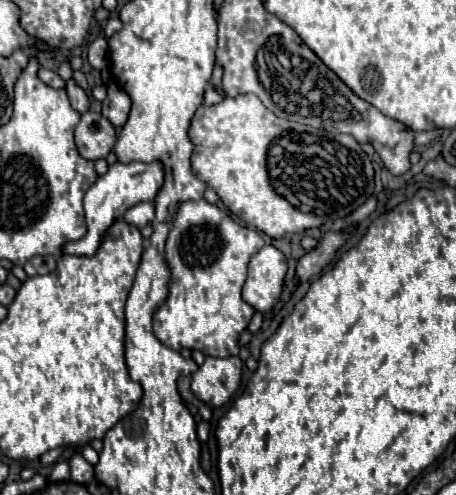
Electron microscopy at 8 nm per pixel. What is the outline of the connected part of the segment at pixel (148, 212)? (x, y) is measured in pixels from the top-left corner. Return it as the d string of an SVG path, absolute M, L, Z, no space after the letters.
M141 202L137 206L133 206L131 210L125 212L123 220L127 224L135 224L137 228L145 228L155 216L155 208L153 208L153 202Z

